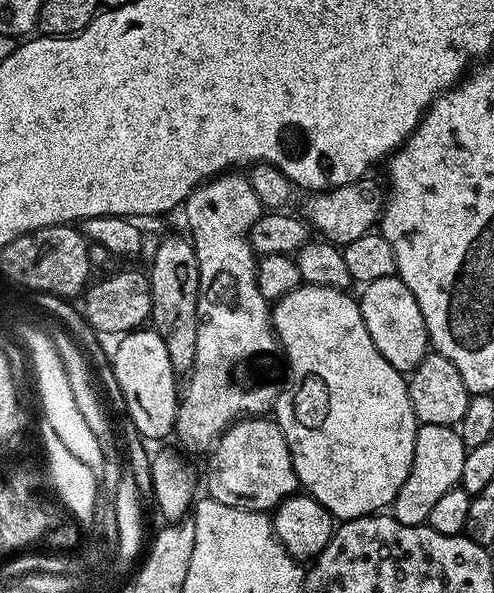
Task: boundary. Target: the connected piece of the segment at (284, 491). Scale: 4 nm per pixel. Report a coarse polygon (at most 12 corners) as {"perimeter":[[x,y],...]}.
{"perimeter":[[239,419],[207,463],[206,494],[271,513],[300,490],[285,433]]}

